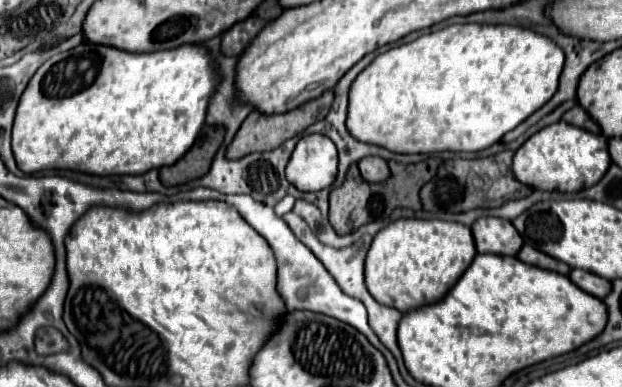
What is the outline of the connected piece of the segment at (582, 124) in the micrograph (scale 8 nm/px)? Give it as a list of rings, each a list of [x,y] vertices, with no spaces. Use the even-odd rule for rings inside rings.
[[[579,104],[573,106],[571,110],[567,110],[561,120],[567,122],[567,124],[573,124],[573,126],[577,126],[577,128],[583,128],[583,130],[587,130],[587,132],[599,134],[599,126],[591,120],[591,116],[589,116]]]

